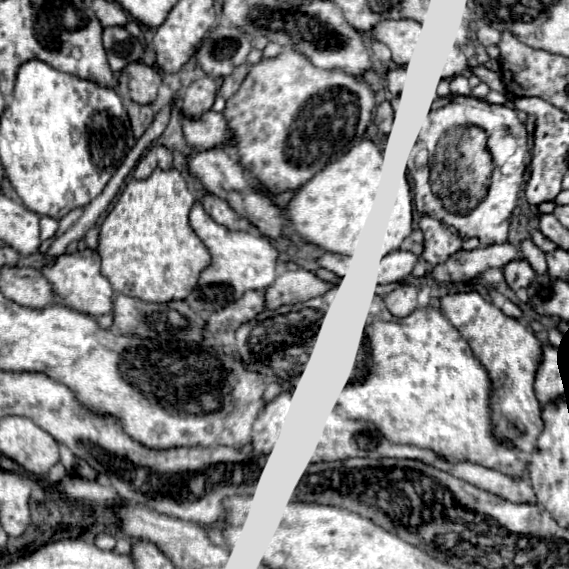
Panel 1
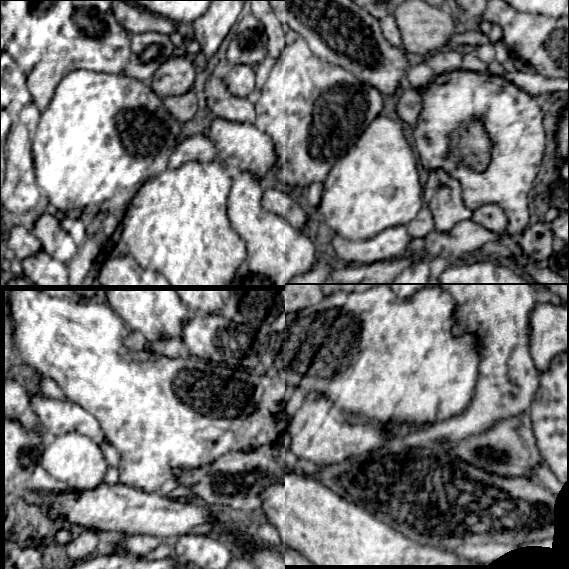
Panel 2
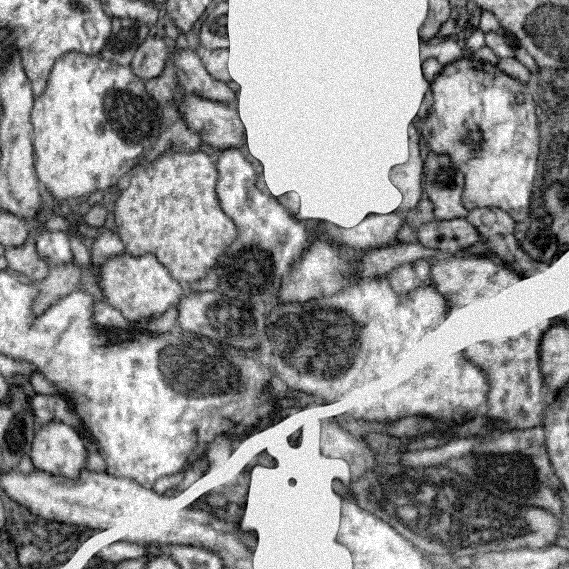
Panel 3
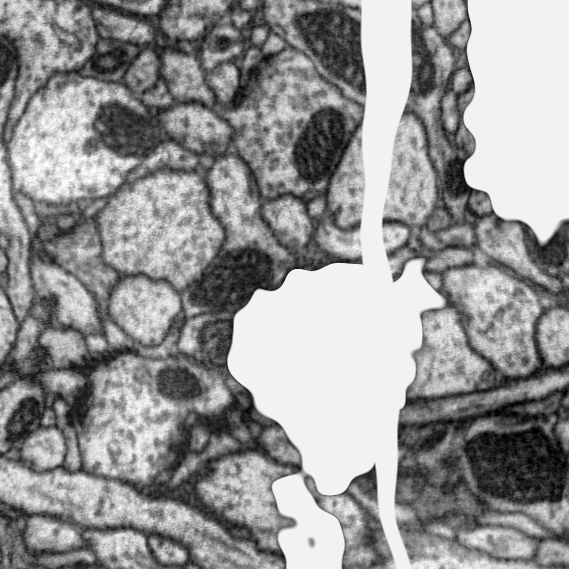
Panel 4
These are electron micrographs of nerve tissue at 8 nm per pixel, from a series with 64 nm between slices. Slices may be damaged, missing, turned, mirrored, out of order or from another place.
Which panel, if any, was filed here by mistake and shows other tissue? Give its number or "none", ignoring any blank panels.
none

